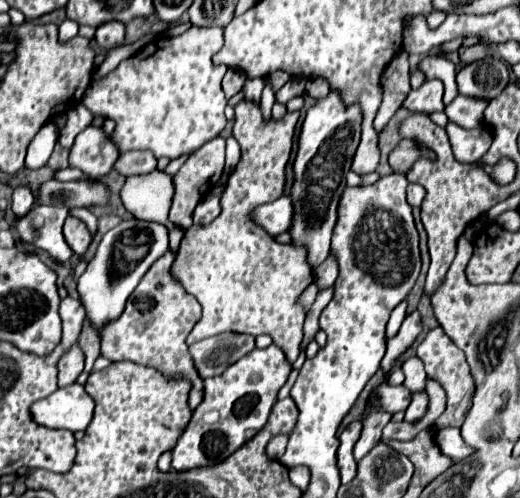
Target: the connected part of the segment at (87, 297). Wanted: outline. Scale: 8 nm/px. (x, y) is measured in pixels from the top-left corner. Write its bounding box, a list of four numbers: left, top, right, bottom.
[77,218,169,328]

